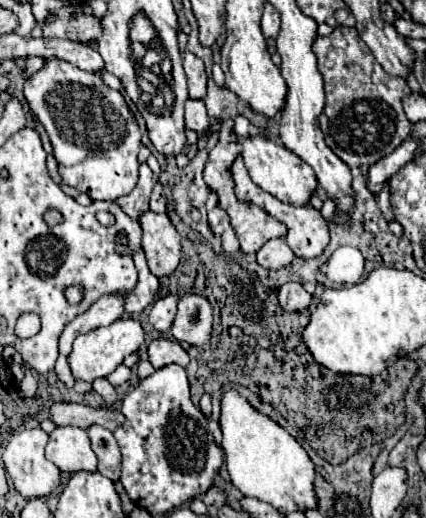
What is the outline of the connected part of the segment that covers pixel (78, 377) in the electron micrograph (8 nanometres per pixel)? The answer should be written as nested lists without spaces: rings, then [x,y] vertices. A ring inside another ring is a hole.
[[[117,319],[107,327],[99,327],[87,335],[79,335],[73,343],[73,351],[69,353],[69,367],[75,381],[87,381],[93,383],[95,379],[107,377],[113,373],[127,355],[135,353],[143,343],[143,329],[139,321],[133,319]]]

